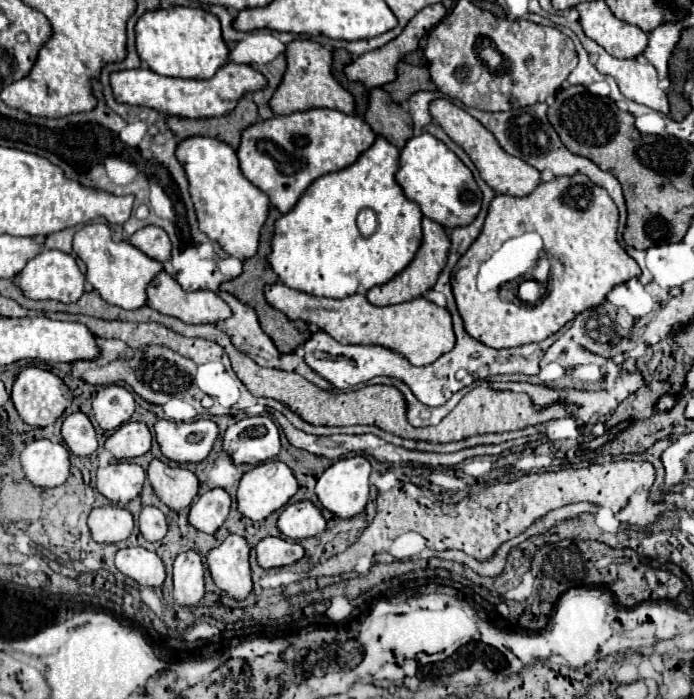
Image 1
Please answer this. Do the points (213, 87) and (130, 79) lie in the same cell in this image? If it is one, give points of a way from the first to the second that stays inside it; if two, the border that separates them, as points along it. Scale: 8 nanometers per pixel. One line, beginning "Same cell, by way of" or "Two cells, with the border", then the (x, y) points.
Same cell, by way of (157, 87), (133, 86)

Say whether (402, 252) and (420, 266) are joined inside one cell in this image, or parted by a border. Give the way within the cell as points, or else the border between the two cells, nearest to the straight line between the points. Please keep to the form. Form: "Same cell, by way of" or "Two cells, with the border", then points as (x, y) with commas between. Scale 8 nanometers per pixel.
Two cells, with the border (365, 295), (370, 288), (389, 282), (414, 259), (422, 241), (421, 221), (423, 217)

